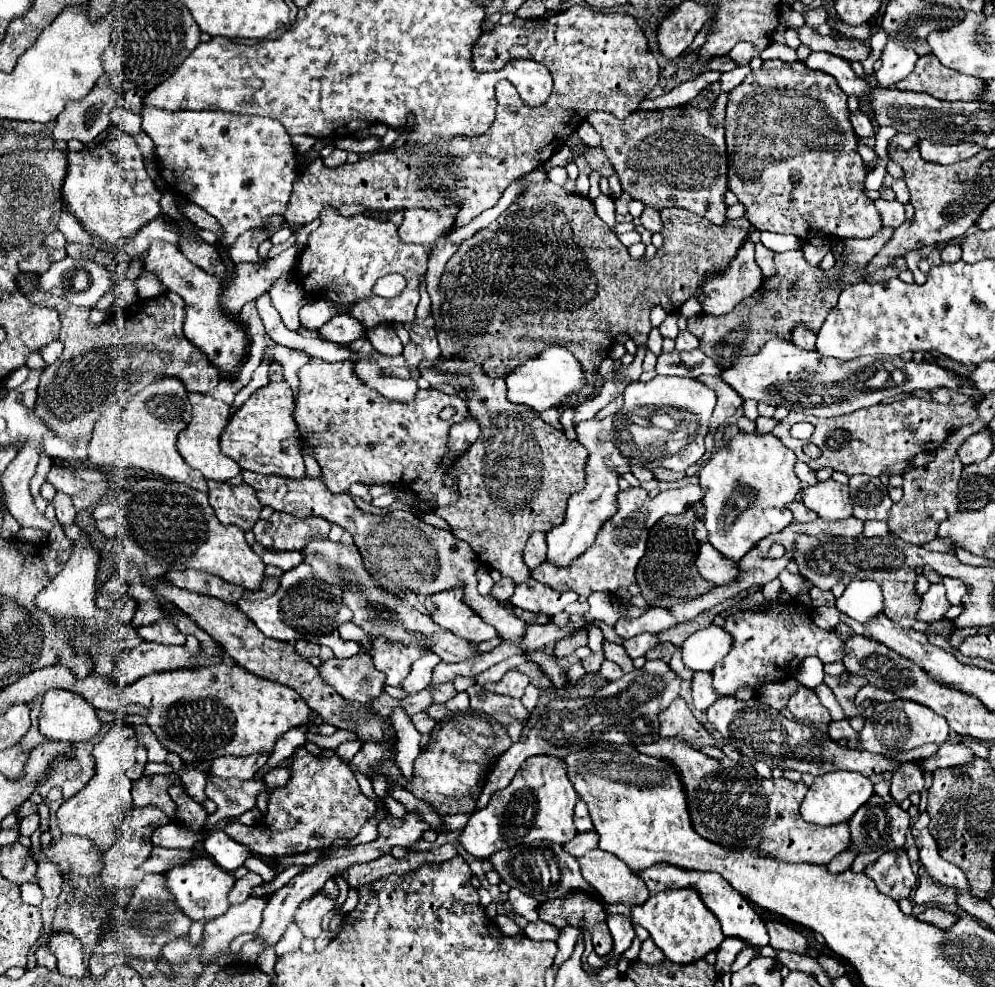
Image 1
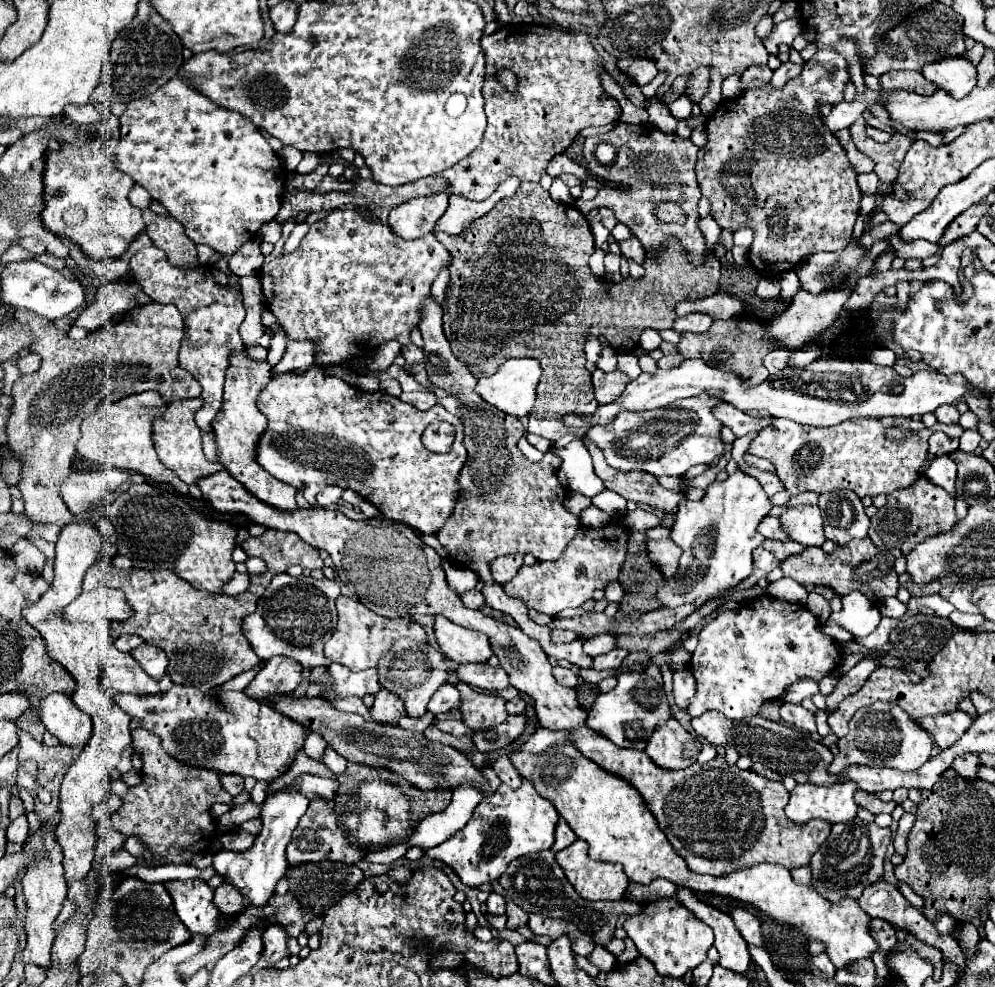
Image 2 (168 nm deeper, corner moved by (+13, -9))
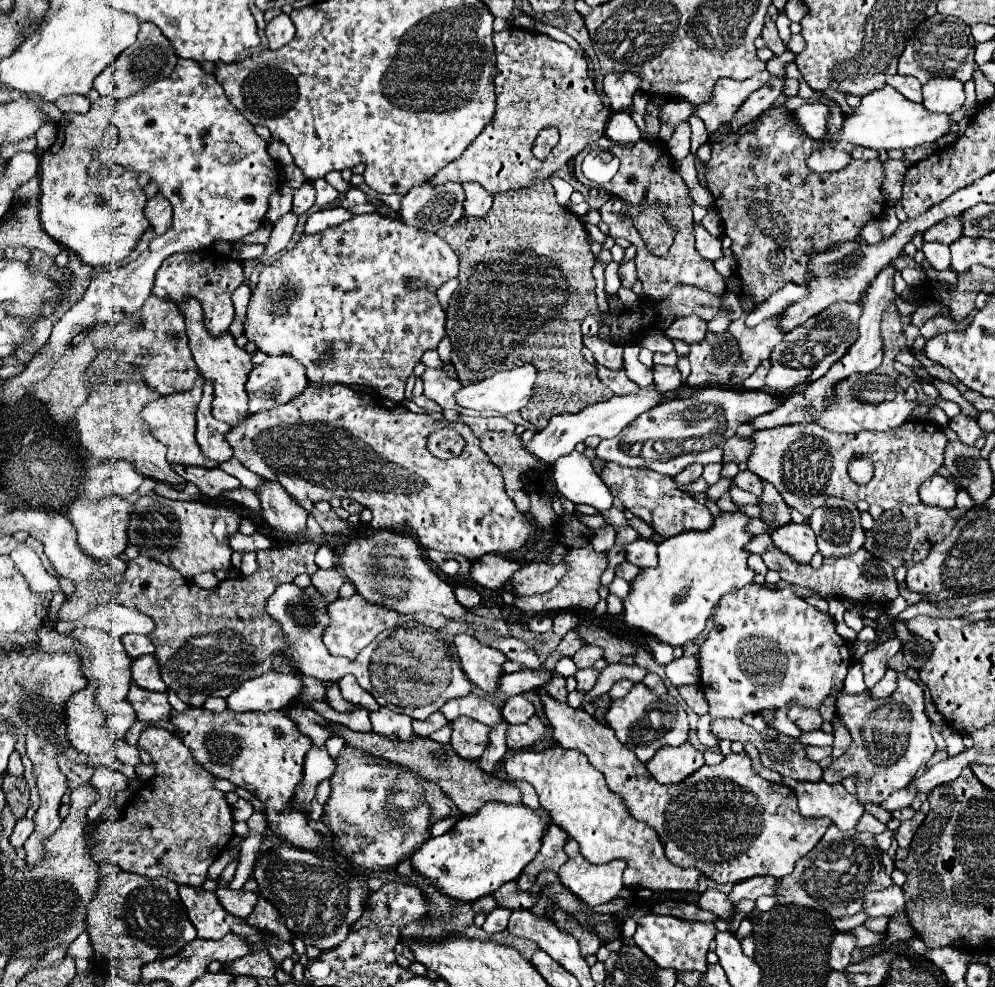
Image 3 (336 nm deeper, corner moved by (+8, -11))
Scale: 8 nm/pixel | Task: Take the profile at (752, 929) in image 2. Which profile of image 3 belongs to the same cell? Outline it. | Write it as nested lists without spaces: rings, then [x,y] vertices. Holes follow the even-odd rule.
[[[707,888],[705,892],[701,892],[701,896],[697,898],[697,906],[701,906],[703,910],[715,912],[723,920],[731,920],[733,904],[727,900],[727,894],[723,894],[723,892],[715,890],[715,888]]]

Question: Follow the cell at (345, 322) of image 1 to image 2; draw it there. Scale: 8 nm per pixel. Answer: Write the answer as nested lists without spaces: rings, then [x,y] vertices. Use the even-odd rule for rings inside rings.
[[[288,342],[282,360],[272,366],[272,374],[304,372],[316,366],[316,342]]]

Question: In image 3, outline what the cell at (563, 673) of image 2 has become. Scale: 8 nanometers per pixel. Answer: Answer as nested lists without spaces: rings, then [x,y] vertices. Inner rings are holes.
[[[555,674],[555,678],[547,684],[547,688],[545,688],[545,692],[549,694],[549,696],[553,696],[557,702],[565,702],[567,700],[567,690],[565,690],[565,678],[563,676],[559,676],[559,674]]]

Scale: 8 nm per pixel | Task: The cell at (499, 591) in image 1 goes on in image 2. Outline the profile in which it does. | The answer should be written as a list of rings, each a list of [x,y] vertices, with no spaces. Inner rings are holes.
[[[478,590],[464,592],[464,594],[462,594],[462,602],[464,602],[464,606],[468,606],[468,608],[482,608],[482,606],[486,604],[482,592],[478,592]]]

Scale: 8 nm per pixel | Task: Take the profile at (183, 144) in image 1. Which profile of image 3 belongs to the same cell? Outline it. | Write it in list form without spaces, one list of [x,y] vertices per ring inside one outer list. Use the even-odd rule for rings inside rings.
[[[177,60],[177,66],[173,68],[171,76],[161,78],[153,84],[147,84],[143,90],[113,102],[113,112],[109,120],[119,128],[121,142],[111,154],[111,160],[129,166],[133,170],[147,172],[151,182],[159,184],[159,192],[171,202],[173,206],[173,224],[169,232],[157,234],[145,252],[139,254],[137,260],[101,272],[95,278],[91,278],[91,284],[87,286],[83,298],[75,302],[63,318],[53,326],[53,332],[41,348],[43,360],[31,360],[25,370],[9,380],[5,380],[3,386],[3,404],[13,404],[25,396],[25,392],[45,380],[57,358],[65,352],[65,348],[71,344],[73,336],[77,336],[83,330],[89,330],[93,324],[99,322],[121,322],[127,316],[131,316],[135,310],[143,306],[143,302],[149,298],[155,272],[159,270],[161,262],[175,254],[175,252],[195,252],[210,246],[215,240],[227,240],[235,242],[243,236],[255,232],[263,222],[267,208],[269,208],[269,196],[281,186],[281,168],[277,162],[267,154],[267,142],[259,138],[253,130],[253,124],[227,100],[223,88],[215,80],[213,74],[207,74],[195,60]]]

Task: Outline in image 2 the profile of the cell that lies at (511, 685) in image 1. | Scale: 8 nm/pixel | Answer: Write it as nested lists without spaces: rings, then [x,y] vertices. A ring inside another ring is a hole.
[[[458,682],[456,688],[460,690],[464,702],[460,704],[464,722],[472,730],[486,730],[506,720],[506,700],[500,694],[478,692],[464,682]]]

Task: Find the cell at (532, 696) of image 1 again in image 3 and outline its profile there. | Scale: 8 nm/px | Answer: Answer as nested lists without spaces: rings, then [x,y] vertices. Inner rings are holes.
[[[513,696],[507,700],[507,704],[503,706],[501,712],[509,724],[525,724],[535,714],[535,708],[523,696]]]

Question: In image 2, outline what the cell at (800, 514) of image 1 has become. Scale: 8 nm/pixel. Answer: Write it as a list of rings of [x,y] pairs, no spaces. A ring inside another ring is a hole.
[[[766,516],[766,518],[760,522],[758,530],[760,530],[762,536],[766,536],[766,538],[776,538],[776,540],[786,540],[786,538],[788,538],[788,534],[784,534],[784,532],[780,530],[780,518],[776,518],[776,516]]]

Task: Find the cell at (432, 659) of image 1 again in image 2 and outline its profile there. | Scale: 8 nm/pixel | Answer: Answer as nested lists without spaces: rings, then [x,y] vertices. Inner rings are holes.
[[[382,688],[376,694],[374,706],[372,706],[372,716],[376,722],[388,722],[388,724],[396,724],[402,716],[406,716],[406,706],[404,700],[390,692],[388,688]]]

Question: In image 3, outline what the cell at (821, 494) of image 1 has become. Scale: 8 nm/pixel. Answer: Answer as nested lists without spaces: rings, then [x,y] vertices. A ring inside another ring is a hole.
[[[791,522],[783,528],[777,528],[771,534],[771,538],[773,538],[773,546],[777,546],[777,550],[785,552],[789,558],[803,562],[803,564],[809,564],[809,560],[817,552],[815,532],[807,524]]]

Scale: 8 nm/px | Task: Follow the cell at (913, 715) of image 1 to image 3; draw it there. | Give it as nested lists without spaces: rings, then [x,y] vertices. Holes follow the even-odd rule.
[[[903,672],[897,676],[897,690],[887,698],[873,698],[869,690],[861,694],[839,692],[835,698],[837,720],[849,730],[851,746],[843,756],[831,762],[823,772],[823,780],[837,782],[837,764],[847,764],[843,778],[855,778],[858,800],[865,804],[881,804],[889,794],[905,788],[917,768],[927,764],[935,754],[935,742],[931,738],[931,724],[923,708],[923,688],[907,678]]]

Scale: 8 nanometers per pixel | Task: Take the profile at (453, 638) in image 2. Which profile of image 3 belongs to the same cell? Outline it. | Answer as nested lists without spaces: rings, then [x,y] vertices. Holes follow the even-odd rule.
[[[467,634],[455,636],[453,644],[457,648],[459,664],[461,664],[463,672],[467,674],[467,678],[477,688],[481,688],[483,692],[493,696],[495,700],[505,702],[507,696],[503,696],[499,692],[499,682],[501,682],[501,674],[503,674],[503,662],[507,660],[505,654],[501,654],[495,648],[489,648],[489,646],[481,644],[477,638],[467,636]]]

